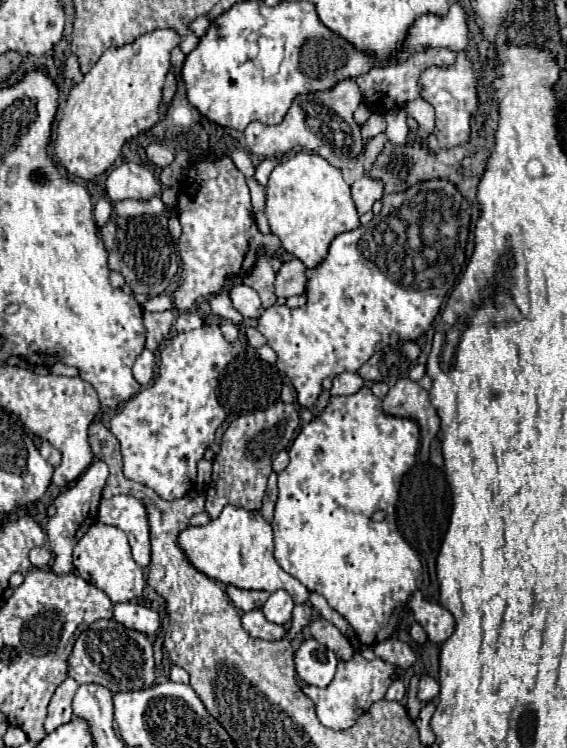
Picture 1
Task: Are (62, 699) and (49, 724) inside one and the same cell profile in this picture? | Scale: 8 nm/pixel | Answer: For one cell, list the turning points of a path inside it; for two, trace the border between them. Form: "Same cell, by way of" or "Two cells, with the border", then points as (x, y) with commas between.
Same cell, by way of (56, 711)

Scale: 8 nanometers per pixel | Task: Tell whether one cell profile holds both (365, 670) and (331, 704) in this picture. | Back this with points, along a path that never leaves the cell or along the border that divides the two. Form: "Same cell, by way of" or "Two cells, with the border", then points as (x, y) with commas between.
Same cell, by way of (349, 690)

